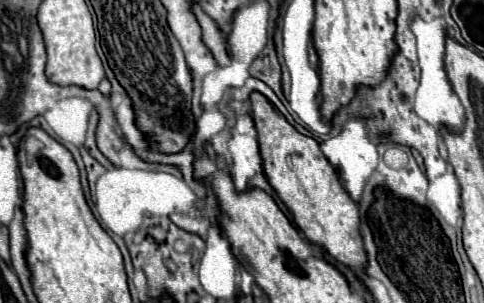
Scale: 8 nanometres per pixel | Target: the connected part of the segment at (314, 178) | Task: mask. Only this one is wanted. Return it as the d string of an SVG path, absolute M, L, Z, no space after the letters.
M259 91L251 93L249 103L267 181L277 191L281 201L293 211L295 223L311 243L323 245L335 261L363 271L367 257L359 233L357 203L351 201L347 189L343 189L343 183L335 177L335 169L331 169L331 163L323 157L319 143L313 137L299 133Z

